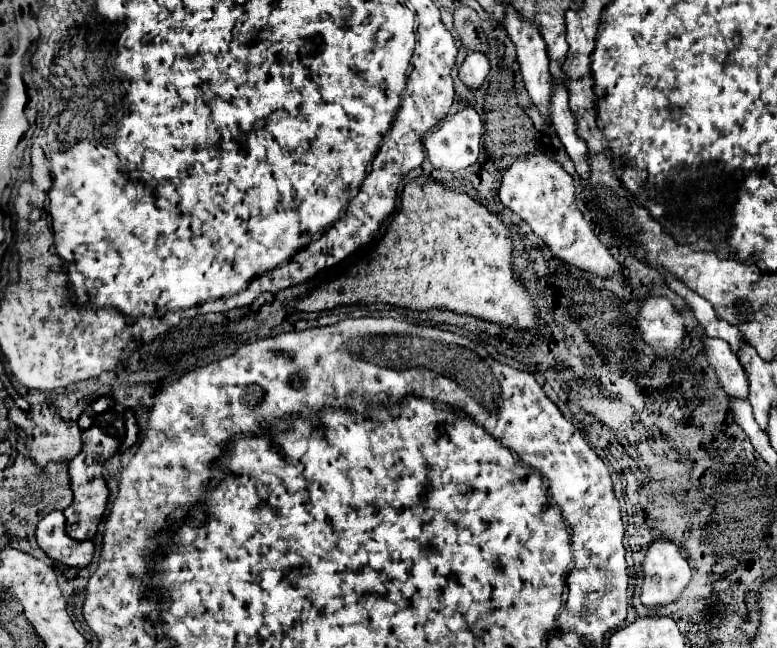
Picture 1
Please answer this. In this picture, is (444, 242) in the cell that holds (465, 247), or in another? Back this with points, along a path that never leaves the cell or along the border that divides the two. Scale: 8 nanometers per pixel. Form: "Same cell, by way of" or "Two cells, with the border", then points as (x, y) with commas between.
Same cell, by way of (455, 246)

